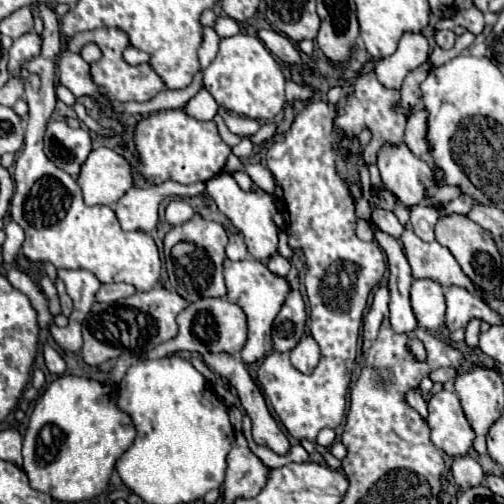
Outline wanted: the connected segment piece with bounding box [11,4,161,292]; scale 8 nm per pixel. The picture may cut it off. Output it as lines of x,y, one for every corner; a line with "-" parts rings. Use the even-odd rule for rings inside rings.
41,4
39,6
41,12
41,20
45,24
43,30
43,48
41,54
37,56
37,60
31,60
27,64
27,72
37,74
41,78
41,88
33,90
29,80
25,82
25,102
29,104
29,122
27,122
27,132
25,132
25,146
17,156
15,162
15,172
13,172
13,180
15,180
15,194
11,198
11,220
15,220
23,230
25,230
25,242
23,242
23,254
29,260
35,262
51,262
55,268
83,268
93,272
99,282
125,282
135,286
139,292
149,292
161,274
161,260
159,260
159,250
153,242
153,238
145,232
125,232
119,226
119,220
115,216
115,212
109,206
87,206
83,204
83,196
81,190
77,186
77,182
67,174
61,172
61,168
57,168
45,154
43,154
43,132
45,132
45,124
49,120
49,116
55,110
55,58
61,52
61,32
59,32
59,20
55,16
55,12
47,6

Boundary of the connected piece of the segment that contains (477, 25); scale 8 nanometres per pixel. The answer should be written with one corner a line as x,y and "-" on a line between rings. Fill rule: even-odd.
475,6
468,10
458,12
453,18
440,19
434,26
434,30
453,30
457,25
464,27
474,35
479,35
484,29
484,15

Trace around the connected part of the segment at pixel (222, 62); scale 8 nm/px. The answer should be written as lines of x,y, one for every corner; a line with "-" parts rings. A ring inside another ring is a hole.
247,34
221,40
219,52
207,66
203,80
205,88
211,92
219,106
247,118
273,120
285,106
285,76
279,62
271,56
259,38

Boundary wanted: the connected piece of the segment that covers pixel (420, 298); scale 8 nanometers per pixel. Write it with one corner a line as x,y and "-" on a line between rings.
415,280
411,288
411,306
421,328
437,330
445,318
443,286
433,280

